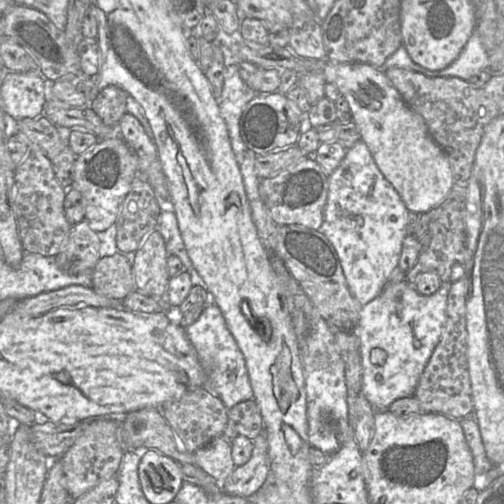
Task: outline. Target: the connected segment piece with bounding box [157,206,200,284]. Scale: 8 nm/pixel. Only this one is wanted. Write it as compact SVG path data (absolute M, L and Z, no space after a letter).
M164 206L159 216L157 230L162 235L167 252L180 258L186 271L191 274L193 284L200 281L198 273L193 269L193 264L188 256L183 242L175 212L170 206Z

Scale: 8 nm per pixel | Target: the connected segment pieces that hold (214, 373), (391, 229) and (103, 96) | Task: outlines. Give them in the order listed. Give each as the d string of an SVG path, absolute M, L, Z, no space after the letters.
M209 302L199 319L185 328L187 339L193 346L205 374L203 389L218 397L227 410L254 399L244 356L228 330L221 310Z
M363 140L357 141L347 149L346 155L328 176L328 195L324 208L323 223L318 229L333 245L354 298L362 305L375 299L386 286L392 273L398 267L409 210L401 197L384 177Z
M109 85L103 88L90 107L101 118L103 123L110 127L117 127L126 110L129 94L119 86Z

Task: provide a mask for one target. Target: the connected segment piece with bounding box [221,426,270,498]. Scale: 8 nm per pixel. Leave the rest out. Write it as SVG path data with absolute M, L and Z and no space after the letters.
M263 426L263 432L255 440L253 440L253 443L254 443L254 449L249 461L242 466L235 467L233 472L230 474L230 476L223 483L221 483L221 490L224 493L232 496L249 498L253 494L255 494L264 484L270 472L270 461L268 456L268 438L266 432L264 431L264 426Z

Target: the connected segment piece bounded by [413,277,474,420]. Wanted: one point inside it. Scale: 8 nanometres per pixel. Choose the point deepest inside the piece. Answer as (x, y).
(444, 387)

